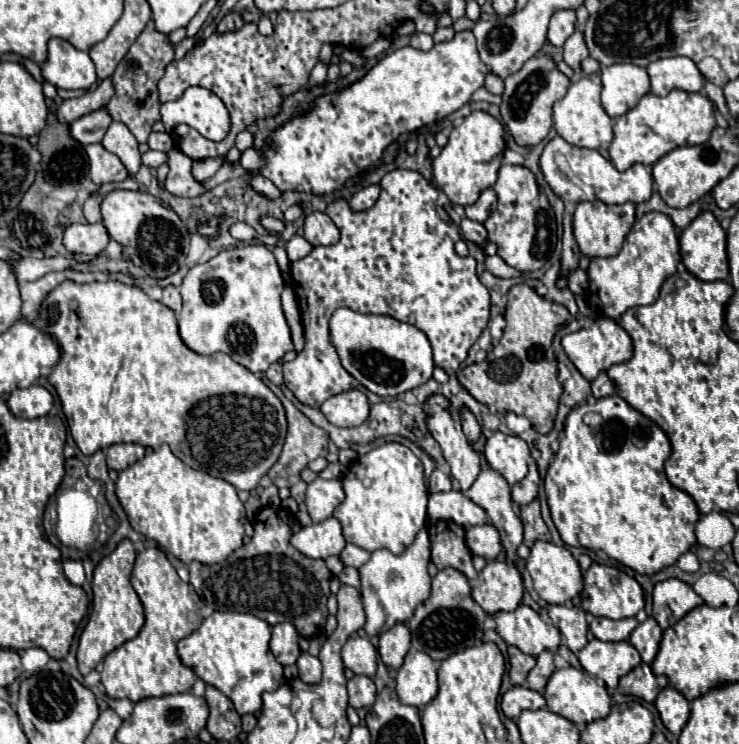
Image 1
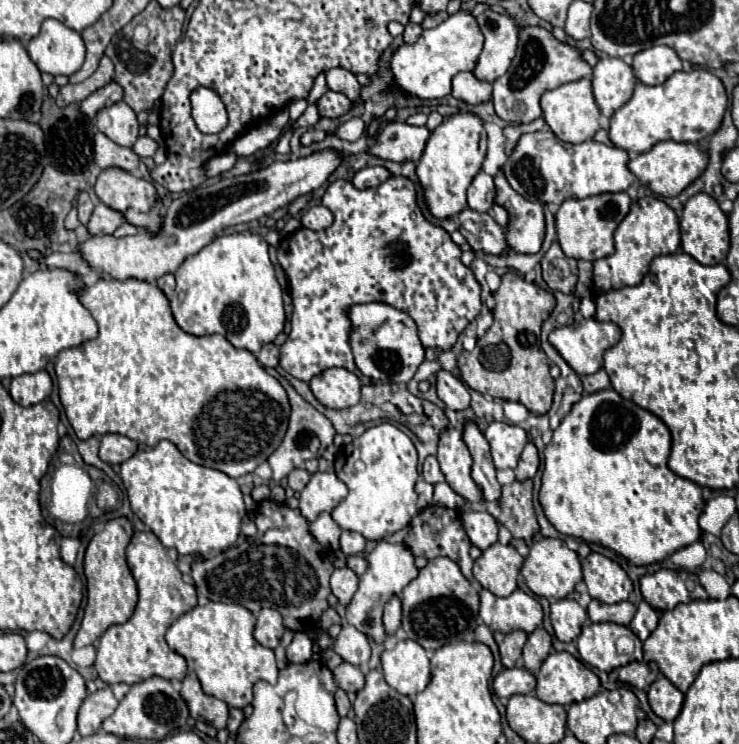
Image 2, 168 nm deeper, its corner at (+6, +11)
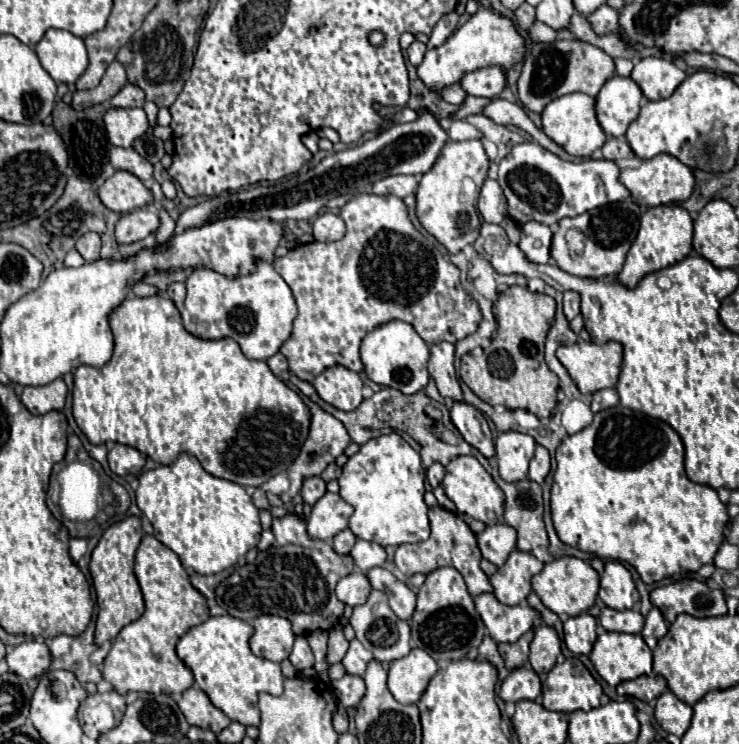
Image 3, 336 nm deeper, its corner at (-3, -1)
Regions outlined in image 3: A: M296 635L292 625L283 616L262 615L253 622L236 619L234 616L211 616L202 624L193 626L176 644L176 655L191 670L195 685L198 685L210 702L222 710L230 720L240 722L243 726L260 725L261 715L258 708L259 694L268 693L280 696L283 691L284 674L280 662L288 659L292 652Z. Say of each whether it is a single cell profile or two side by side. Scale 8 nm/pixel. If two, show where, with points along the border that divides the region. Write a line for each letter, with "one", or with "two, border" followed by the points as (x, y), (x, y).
A: two, border (251, 623), (252, 634), (248, 640), (249, 648), (256, 655), (279, 663)

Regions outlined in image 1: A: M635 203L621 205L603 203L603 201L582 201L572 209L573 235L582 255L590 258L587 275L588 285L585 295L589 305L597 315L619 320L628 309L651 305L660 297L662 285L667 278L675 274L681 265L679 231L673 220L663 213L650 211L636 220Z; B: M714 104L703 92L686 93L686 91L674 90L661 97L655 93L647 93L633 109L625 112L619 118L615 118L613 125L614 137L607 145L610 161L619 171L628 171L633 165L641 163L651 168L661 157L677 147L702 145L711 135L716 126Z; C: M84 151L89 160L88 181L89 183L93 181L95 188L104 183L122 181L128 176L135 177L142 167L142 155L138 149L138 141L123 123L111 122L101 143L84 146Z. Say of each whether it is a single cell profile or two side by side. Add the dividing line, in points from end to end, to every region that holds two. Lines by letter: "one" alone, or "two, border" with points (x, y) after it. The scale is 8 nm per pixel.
A: two, border (636, 220), (624, 236), (621, 247), (616, 254), (611, 256), (592, 256), (590, 258)
B: one
C: two, border (100, 143), (118, 158), (128, 175)

